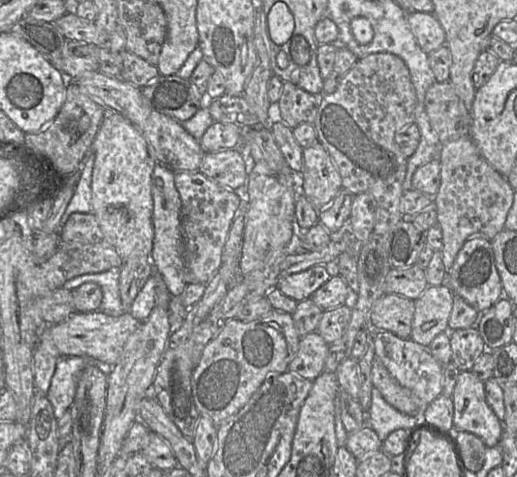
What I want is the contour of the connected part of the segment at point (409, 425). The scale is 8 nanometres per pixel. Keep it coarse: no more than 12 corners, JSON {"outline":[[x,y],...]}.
{"outline":[[372,389],[367,424],[381,441],[395,430],[412,429],[413,417]]}

